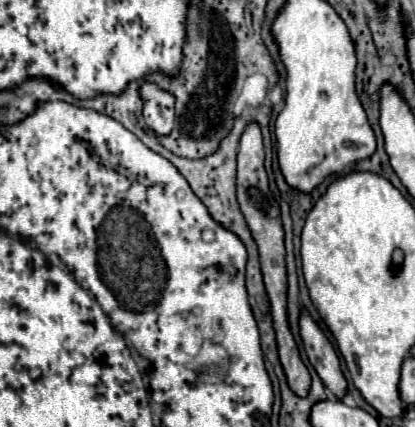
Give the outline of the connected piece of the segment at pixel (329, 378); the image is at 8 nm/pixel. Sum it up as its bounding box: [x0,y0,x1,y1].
[299,306,347,398]

